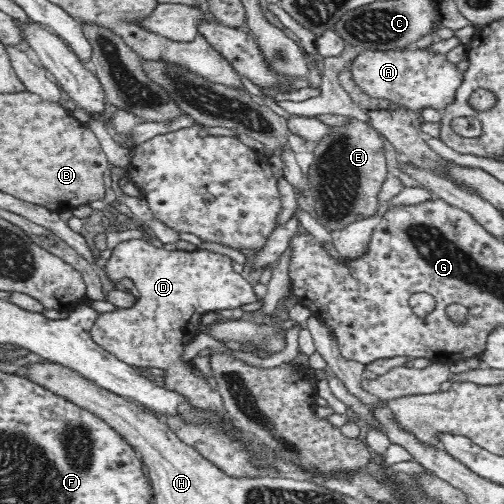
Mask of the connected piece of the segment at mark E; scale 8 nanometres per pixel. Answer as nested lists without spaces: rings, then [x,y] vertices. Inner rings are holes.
[[[351,120],[345,127],[332,127],[332,134],[312,150],[314,161],[306,175],[311,214],[334,235],[352,223],[376,216],[382,204],[378,194],[388,177],[383,144],[374,124]]]

